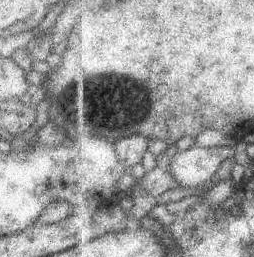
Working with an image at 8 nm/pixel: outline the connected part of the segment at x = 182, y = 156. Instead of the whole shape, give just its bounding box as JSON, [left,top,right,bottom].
[170,145,234,186]

